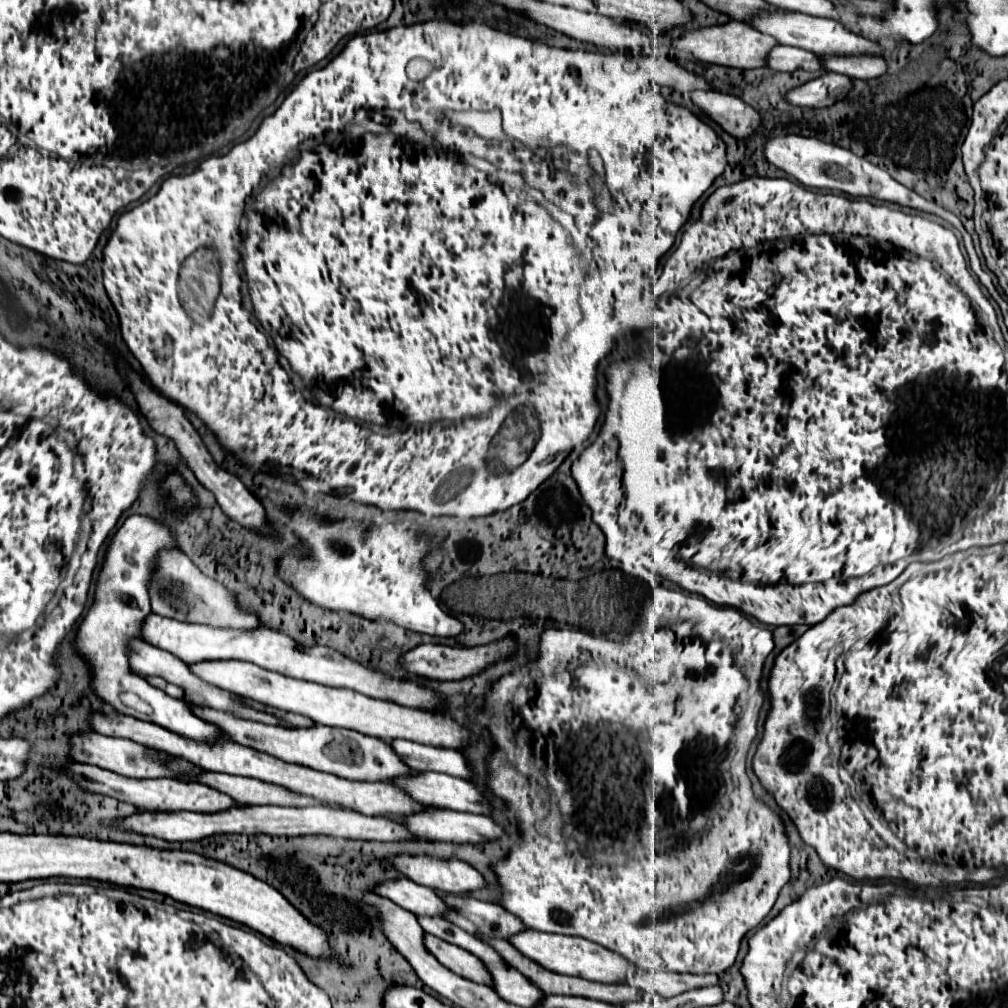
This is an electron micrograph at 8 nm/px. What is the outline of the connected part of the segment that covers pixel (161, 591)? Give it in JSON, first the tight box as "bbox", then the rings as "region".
{"bbox":[149,549,263,631],"region":[[[175,549],[161,551],[161,555],[157,555],[157,567],[151,579],[153,579],[149,587],[151,611],[161,617],[169,617],[185,623],[197,623],[197,625],[243,629],[243,631],[257,629],[263,625],[255,611],[241,609],[233,591],[229,591],[215,579],[203,575],[181,551]]]}

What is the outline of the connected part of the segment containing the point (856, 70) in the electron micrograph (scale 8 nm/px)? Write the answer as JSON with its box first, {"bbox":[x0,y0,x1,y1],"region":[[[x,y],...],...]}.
{"bbox":[823,55,887,79],"region":[[[861,55],[861,57],[823,57],[827,71],[845,73],[853,79],[877,79],[887,73],[887,63],[881,57]]]}

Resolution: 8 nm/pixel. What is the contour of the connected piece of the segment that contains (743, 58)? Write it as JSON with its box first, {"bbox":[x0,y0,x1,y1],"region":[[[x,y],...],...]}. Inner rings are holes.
{"bbox":[675,21,779,69],"region":[[[729,21],[725,25],[691,31],[683,39],[679,39],[675,43],[677,49],[691,53],[699,61],[707,61],[707,63],[715,63],[715,65],[725,65],[725,67],[737,67],[737,69],[765,67],[765,63],[767,63],[765,59],[767,59],[769,51],[773,47],[777,47],[777,45],[779,45],[779,41],[775,37],[771,37],[767,33],[761,33],[753,25],[741,23],[741,21]]]}

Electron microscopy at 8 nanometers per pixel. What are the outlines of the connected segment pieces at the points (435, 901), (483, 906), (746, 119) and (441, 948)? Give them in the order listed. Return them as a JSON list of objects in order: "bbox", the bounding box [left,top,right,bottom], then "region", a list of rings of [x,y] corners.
[{"bbox":[377,879,447,919],"region":[[[397,879],[393,883],[383,883],[377,887],[377,895],[391,899],[403,909],[415,913],[417,917],[439,917],[443,919],[447,913],[447,903],[429,887],[413,883],[411,879]]]},{"bbox":[447,895,527,939],"region":[[[447,895],[449,903],[447,919],[459,927],[463,927],[471,935],[483,935],[489,939],[509,939],[519,931],[527,931],[525,923],[511,915],[507,909],[495,903],[477,901],[473,897]]]},{"bbox":[681,91,761,139],"region":[[[717,91],[681,93],[681,97],[685,101],[697,103],[713,121],[717,121],[735,139],[751,137],[761,125],[761,115],[739,97],[717,93]]]},{"bbox":[425,935,493,987],"region":[[[425,935],[425,945],[427,945],[429,953],[433,953],[441,965],[451,969],[459,977],[493,987],[491,973],[483,965],[483,961],[477,959],[475,955],[471,955],[469,951],[465,951],[457,945],[451,945],[447,941],[441,941],[439,937],[433,937],[433,935]]]}]

